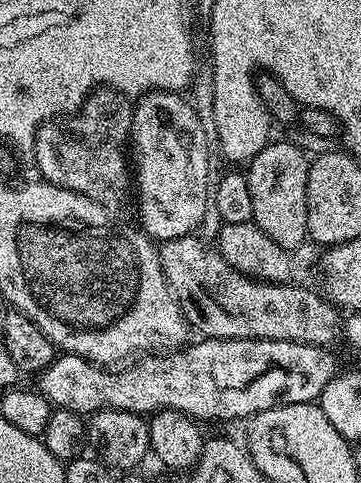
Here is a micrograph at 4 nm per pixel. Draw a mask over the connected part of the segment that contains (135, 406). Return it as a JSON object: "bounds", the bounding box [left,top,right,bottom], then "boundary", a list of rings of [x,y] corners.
{"bounds":[38,338,338,422],"boundary":[[[211,338],[208,346],[192,344],[181,352],[172,352],[167,356],[144,356],[133,361],[127,368],[120,369],[97,366],[95,362],[87,362],[85,358],[77,354],[61,353],[52,359],[52,363],[45,370],[40,371],[38,389],[40,394],[46,396],[48,403],[55,409],[69,410],[81,416],[87,416],[99,410],[121,410],[122,412],[134,412],[145,416],[151,416],[158,410],[180,410],[193,420],[201,420],[200,418],[205,418],[208,422],[220,422],[223,418],[244,418],[243,420],[248,420],[259,414],[260,411],[269,410],[275,406],[289,406],[303,402],[315,403],[319,399],[320,393],[326,388],[326,384],[330,384],[338,373],[336,358],[331,354],[332,352],[327,346],[311,346],[305,342],[287,342],[286,340],[270,340],[269,338]]]}

